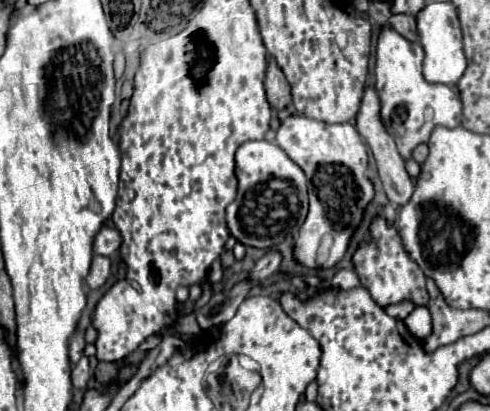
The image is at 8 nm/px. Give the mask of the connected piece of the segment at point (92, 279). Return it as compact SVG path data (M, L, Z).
M95 256L91 264L91 274L87 276L87 286L91 290L97 290L107 282L109 276L111 276L111 260L105 256Z

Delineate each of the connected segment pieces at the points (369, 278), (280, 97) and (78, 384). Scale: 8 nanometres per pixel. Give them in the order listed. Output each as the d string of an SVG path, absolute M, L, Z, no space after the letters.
M375 216L369 224L369 238L367 242L359 244L353 254L353 266L361 280L361 284L371 290L371 296L379 306L387 308L401 300L413 300L417 306L423 306L429 300L425 290L425 274L419 270L417 262L405 252L397 226L389 222L385 216Z
M269 60L267 76L265 76L265 90L267 90L267 100L273 110L283 110L291 104L291 88L275 60Z
M83 356L75 366L73 366L73 386L75 388L87 388L87 382L91 378L91 370L89 370L89 360L87 356Z

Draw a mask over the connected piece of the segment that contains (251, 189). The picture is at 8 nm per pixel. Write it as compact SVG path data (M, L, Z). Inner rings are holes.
M253 140L241 144L235 154L235 174L239 186L235 200L227 206L227 226L231 236L237 238L237 242L255 248L273 248L301 228L309 208L308 182L305 180L303 170L283 152L279 144L267 140Z

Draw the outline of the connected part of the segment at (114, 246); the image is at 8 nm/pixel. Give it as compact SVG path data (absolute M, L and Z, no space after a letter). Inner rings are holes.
M103 226L103 230L95 236L95 254L115 254L123 244L119 230Z

